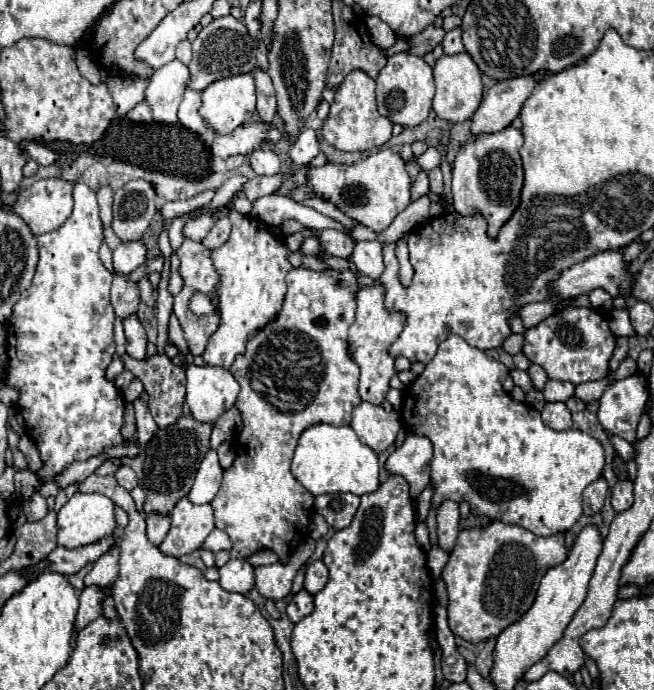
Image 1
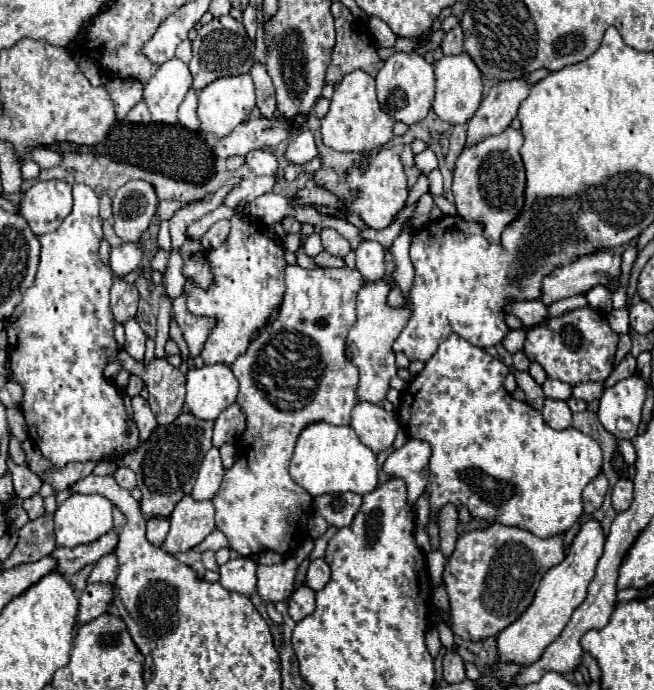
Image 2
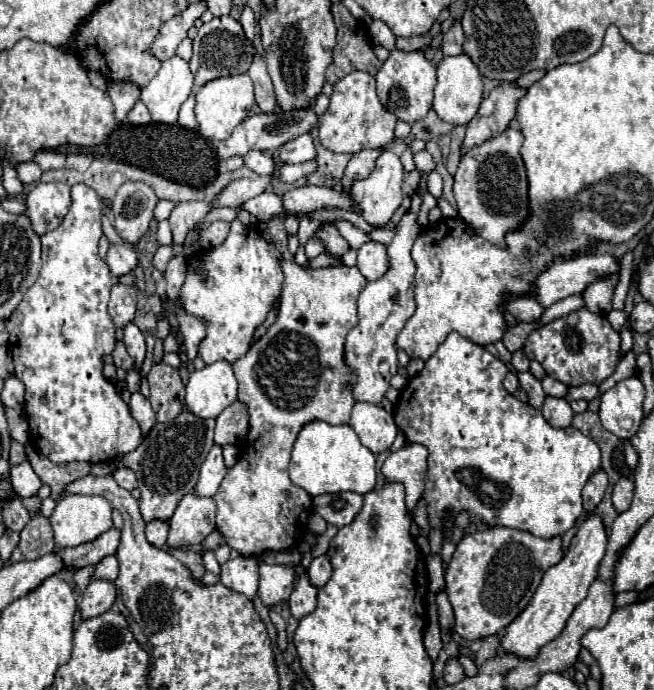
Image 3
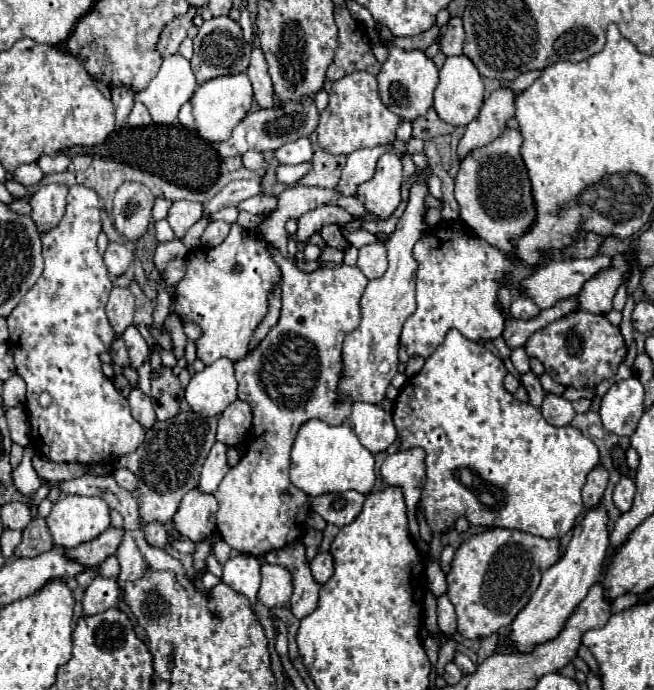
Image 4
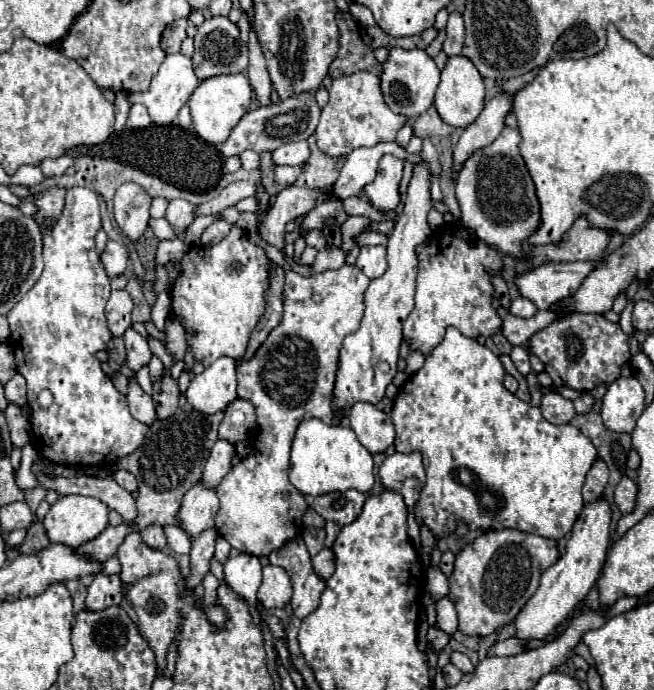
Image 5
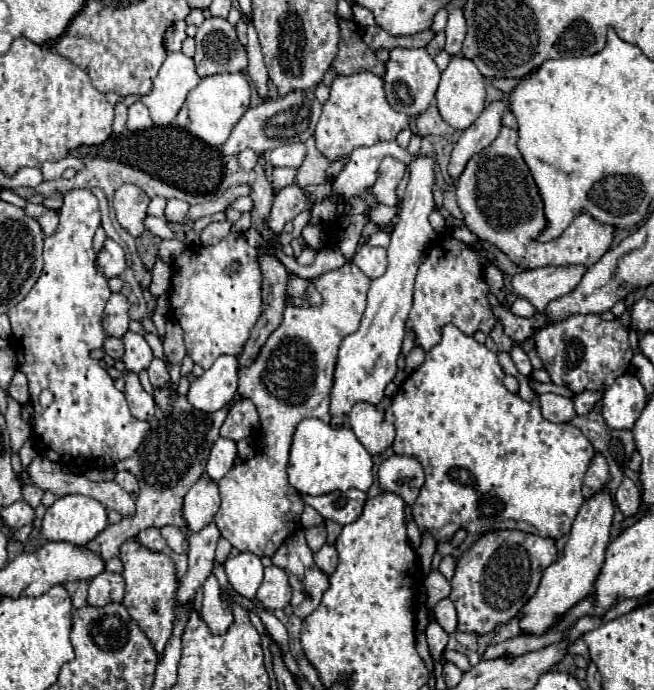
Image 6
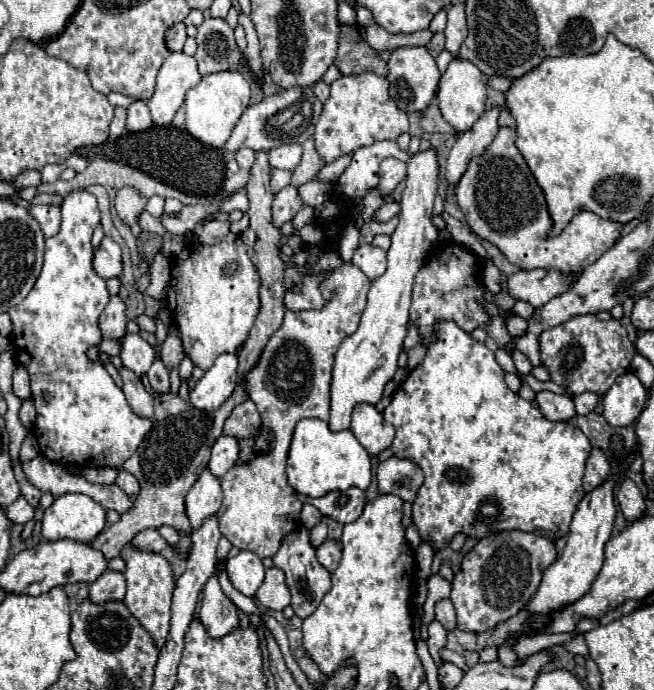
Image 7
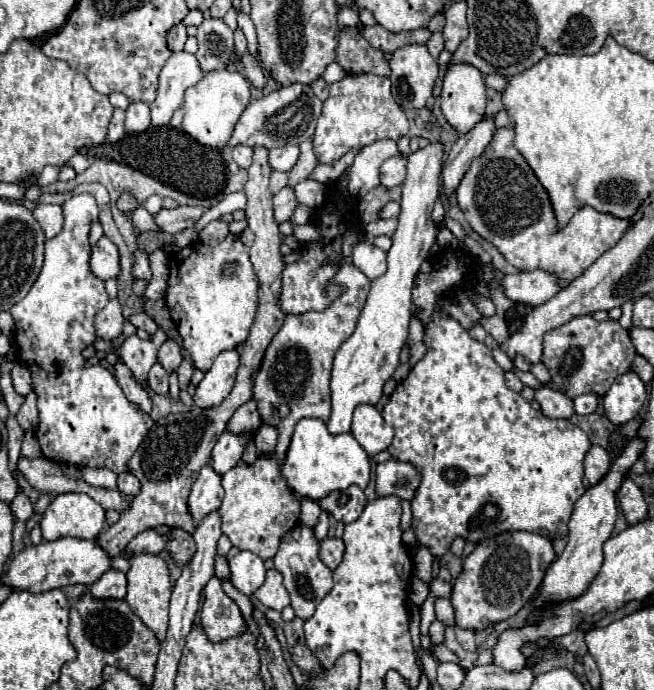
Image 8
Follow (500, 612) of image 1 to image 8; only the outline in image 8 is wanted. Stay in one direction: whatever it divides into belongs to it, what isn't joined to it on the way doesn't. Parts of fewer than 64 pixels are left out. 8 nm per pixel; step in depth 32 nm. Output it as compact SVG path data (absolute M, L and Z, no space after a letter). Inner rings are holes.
M502 532L494 538L478 542L472 554L466 556L462 564L462 572L458 574L454 588L452 588L452 606L456 614L456 626L468 628L468 630L484 630L490 624L496 624L500 620L506 620L514 616L538 590L546 568L556 560L554 546L548 538L532 532Z

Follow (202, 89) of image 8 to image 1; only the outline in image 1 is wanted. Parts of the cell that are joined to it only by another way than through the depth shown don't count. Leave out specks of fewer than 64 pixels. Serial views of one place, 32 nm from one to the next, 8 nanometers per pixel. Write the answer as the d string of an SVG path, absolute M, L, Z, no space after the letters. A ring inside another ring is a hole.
M236 74L212 82L202 90L202 118L214 132L228 134L240 124L248 124L256 112L256 90L252 74Z

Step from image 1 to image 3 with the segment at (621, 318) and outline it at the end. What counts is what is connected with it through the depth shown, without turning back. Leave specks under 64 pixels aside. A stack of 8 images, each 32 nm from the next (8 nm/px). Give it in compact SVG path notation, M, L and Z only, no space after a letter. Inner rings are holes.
M611 310L606 315L606 318L610 322L612 327L615 330L620 332L624 328L627 316L626 316L626 313L623 310Z

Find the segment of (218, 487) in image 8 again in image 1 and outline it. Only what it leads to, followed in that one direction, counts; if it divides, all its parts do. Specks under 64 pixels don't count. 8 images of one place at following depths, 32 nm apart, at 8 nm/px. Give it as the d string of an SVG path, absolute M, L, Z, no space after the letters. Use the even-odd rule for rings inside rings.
M182 498L172 510L172 526L164 542L158 546L166 556L180 558L198 550L206 536L214 530L212 506L202 504L196 506L190 500Z

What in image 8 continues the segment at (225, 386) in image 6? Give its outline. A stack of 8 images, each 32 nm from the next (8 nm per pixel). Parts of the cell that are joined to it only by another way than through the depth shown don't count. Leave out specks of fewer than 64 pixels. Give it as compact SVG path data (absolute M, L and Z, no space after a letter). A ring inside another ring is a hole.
M236 350L218 354L212 368L204 374L202 382L196 386L196 392L192 396L192 400L198 408L214 408L214 406L222 404L222 400L234 388L238 362L240 362L240 356Z

